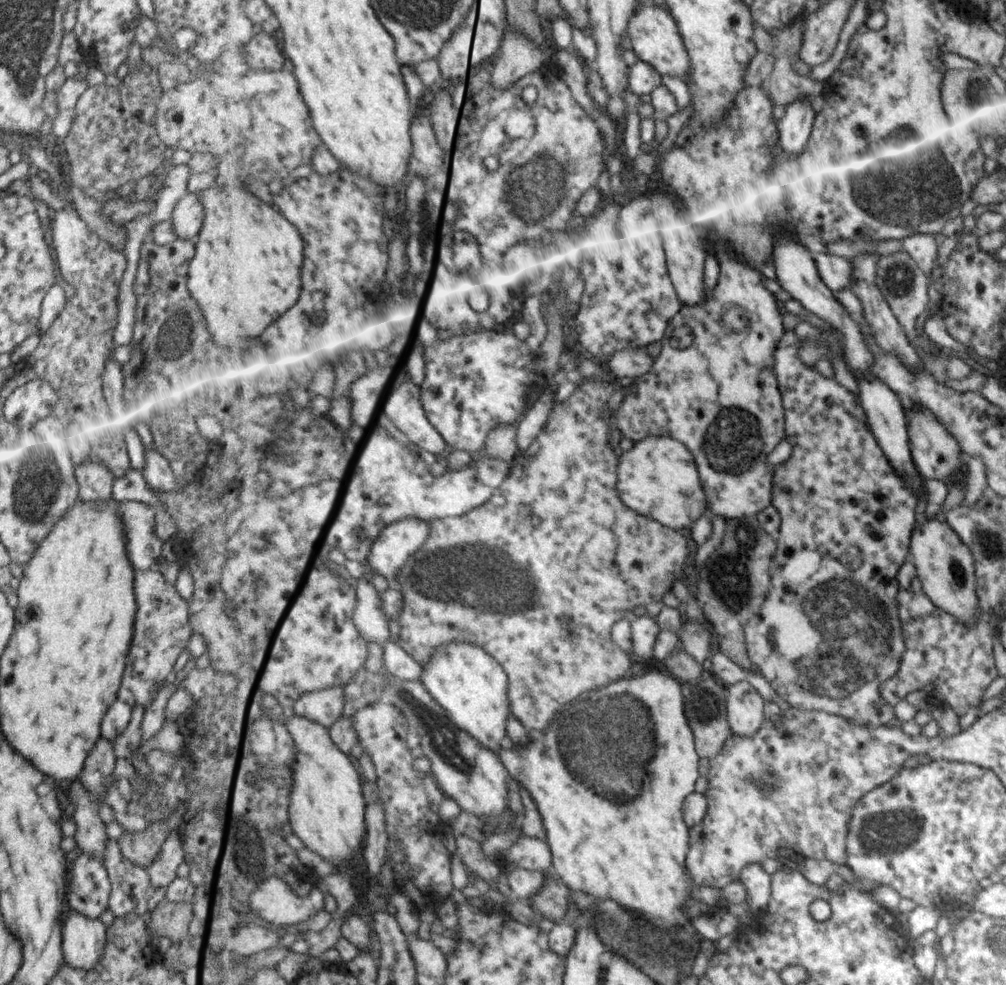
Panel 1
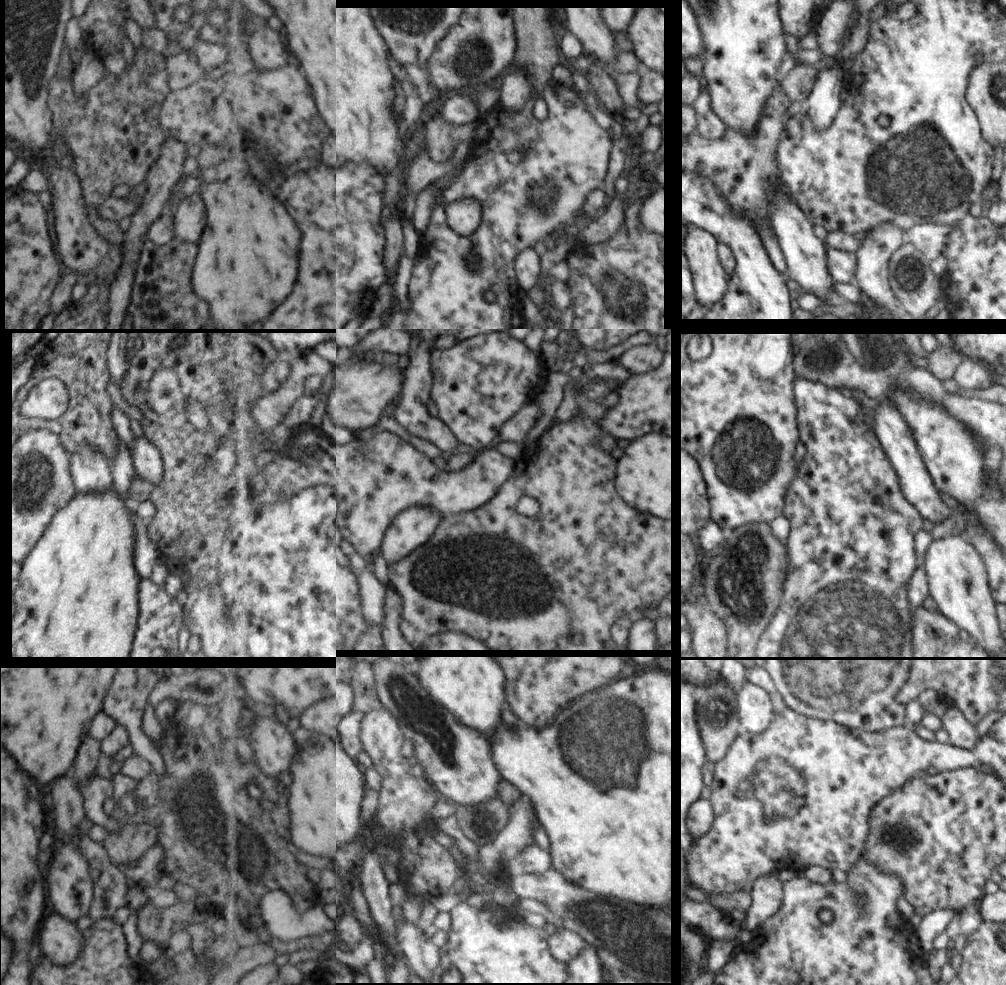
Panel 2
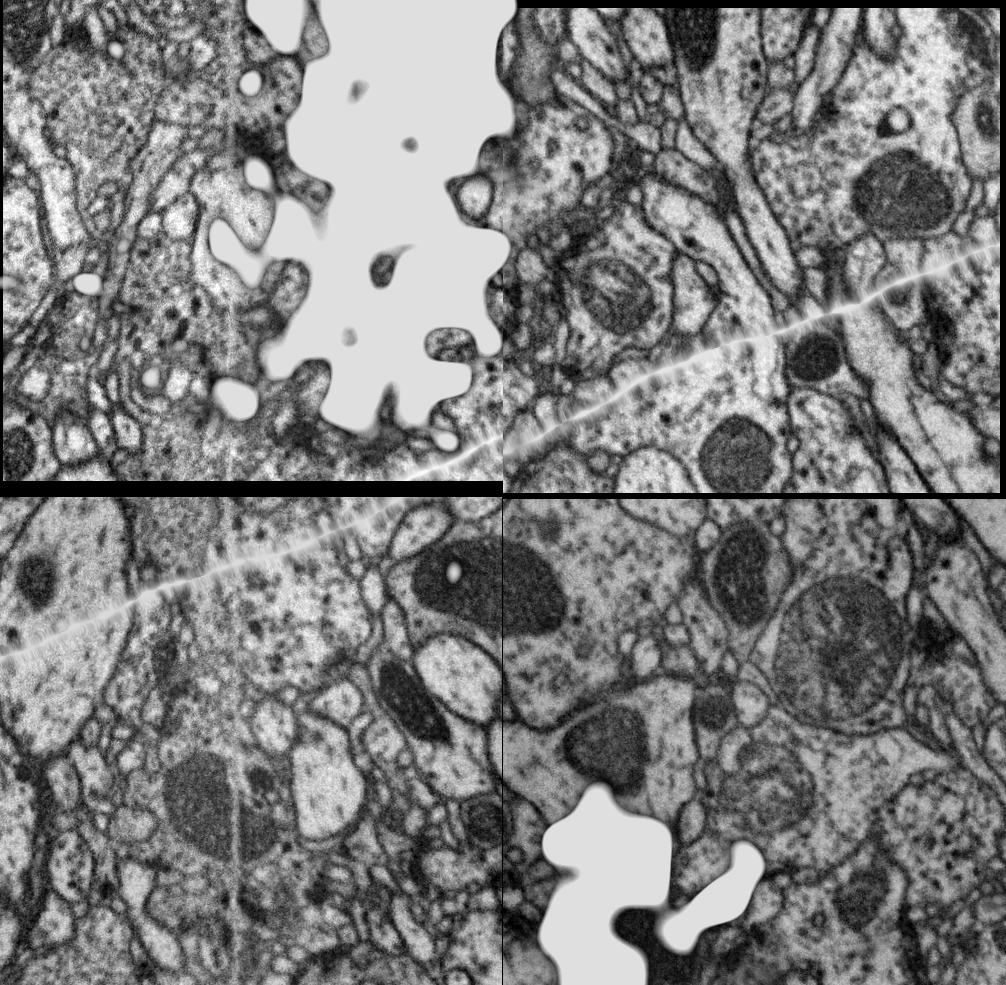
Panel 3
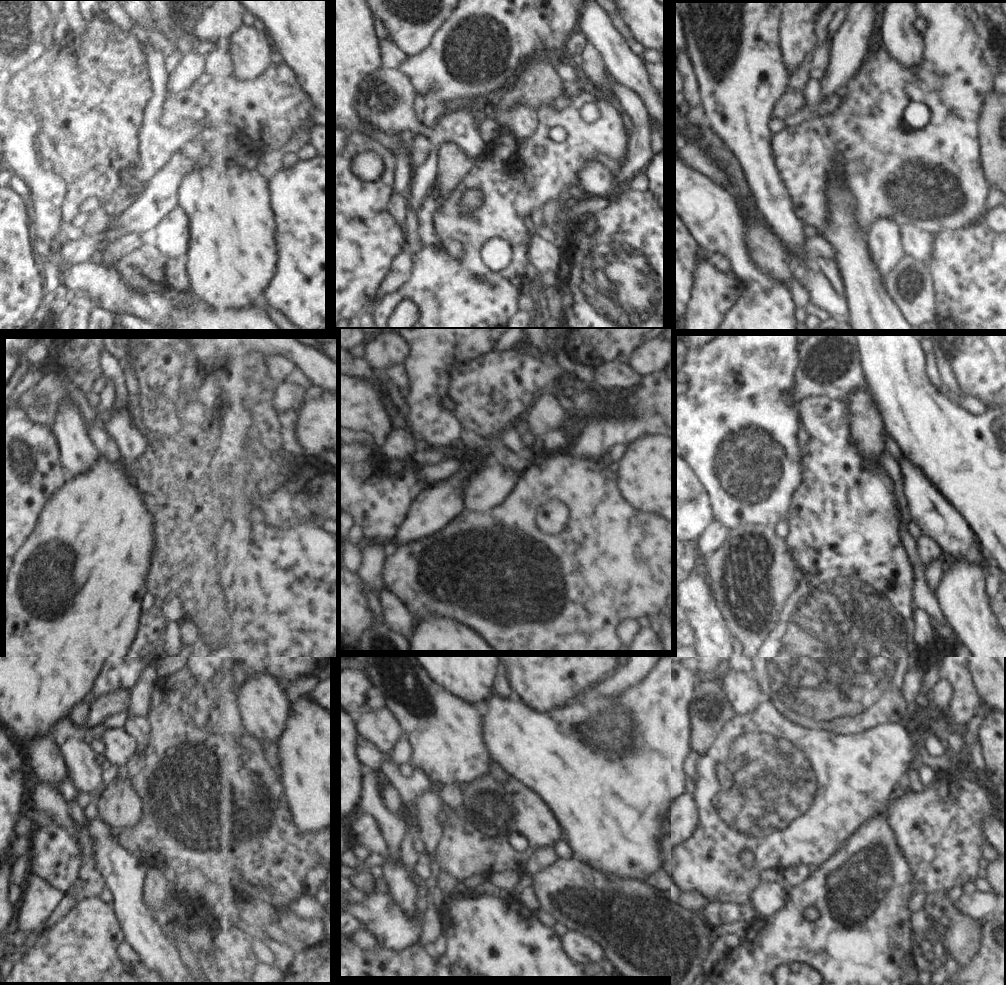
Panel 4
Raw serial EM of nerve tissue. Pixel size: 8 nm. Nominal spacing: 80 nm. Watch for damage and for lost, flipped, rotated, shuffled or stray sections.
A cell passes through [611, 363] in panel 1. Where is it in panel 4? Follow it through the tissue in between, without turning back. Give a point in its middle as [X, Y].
[653, 358]

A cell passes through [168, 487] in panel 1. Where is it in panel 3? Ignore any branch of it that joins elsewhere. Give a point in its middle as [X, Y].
[127, 431]

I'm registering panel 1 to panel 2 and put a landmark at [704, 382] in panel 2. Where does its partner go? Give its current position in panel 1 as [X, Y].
[694, 373]

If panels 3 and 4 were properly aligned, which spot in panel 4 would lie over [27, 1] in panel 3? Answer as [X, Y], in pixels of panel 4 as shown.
[19, 11]

